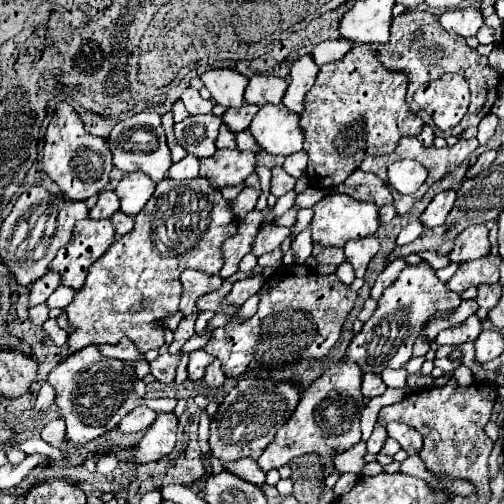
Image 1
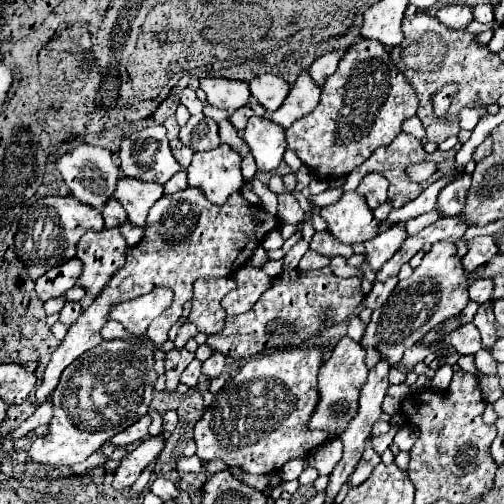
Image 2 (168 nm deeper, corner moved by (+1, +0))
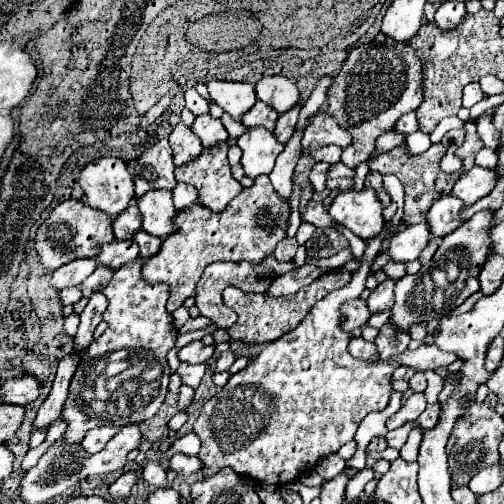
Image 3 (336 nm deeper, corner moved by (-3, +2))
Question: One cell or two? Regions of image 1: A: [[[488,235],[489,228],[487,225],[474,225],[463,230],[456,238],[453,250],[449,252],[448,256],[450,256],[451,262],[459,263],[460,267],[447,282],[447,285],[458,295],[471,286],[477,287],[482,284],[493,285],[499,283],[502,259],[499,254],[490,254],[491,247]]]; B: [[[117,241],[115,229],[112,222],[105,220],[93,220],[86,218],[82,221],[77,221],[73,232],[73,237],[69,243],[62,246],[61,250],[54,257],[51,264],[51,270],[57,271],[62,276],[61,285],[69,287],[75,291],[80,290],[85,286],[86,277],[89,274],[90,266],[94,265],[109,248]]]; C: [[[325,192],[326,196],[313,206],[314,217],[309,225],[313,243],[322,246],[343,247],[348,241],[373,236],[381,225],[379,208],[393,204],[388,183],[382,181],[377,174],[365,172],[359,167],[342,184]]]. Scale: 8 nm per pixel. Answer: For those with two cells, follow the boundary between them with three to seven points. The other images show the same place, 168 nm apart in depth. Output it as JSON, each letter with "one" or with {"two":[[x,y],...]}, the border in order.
{"A":{"two":[[489,254],[487,253],[482,257],[459,263]]},"B":"one","C":{"two":[[327,193],[341,192],[355,199],[369,200],[378,208]]}}

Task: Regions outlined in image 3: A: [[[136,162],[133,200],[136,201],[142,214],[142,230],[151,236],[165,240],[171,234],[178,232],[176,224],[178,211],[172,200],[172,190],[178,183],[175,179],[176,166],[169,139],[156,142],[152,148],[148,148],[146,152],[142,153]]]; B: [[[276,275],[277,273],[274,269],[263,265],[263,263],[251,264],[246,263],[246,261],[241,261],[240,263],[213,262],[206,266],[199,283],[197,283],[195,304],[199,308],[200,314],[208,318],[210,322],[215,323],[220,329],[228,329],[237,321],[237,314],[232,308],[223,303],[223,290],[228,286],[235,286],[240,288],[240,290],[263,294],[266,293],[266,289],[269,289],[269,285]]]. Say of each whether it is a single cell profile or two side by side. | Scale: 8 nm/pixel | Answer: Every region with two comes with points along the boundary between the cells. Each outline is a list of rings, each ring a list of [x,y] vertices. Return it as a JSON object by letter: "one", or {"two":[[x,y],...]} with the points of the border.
{"A":{"two":[[171,191],[163,188],[152,189],[146,191],[135,200]]},"B":"one"}

